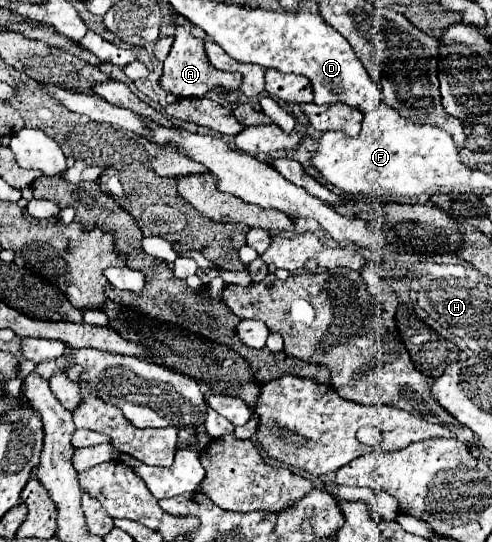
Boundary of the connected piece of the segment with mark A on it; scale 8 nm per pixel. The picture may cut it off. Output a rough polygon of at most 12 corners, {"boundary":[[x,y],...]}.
{"boundary":[[177,25],[159,85],[199,97],[221,85],[239,89],[241,73],[215,69],[203,41]]}

